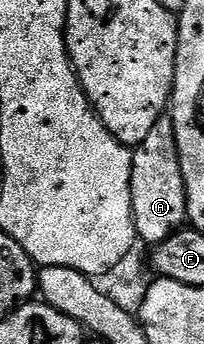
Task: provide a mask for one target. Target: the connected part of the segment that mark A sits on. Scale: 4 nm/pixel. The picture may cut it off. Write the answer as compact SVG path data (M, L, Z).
M166 114L151 126L147 138L132 149L131 206L137 239L142 245L156 246L186 227L187 190L183 182L183 170L179 162L179 146L175 142L175 126L172 115Z

